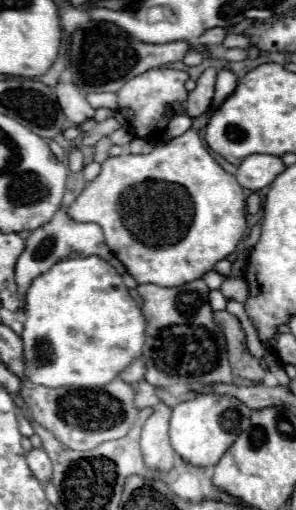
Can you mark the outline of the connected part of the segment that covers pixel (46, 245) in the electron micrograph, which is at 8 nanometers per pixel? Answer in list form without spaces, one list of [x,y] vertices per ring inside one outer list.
[[[60,208],[50,222],[40,226],[40,230],[32,230],[30,236],[26,238],[26,248],[16,262],[16,284],[18,284],[20,298],[24,298],[32,280],[36,276],[44,274],[46,270],[50,270],[56,262],[68,260],[68,258],[78,258],[78,256],[92,256],[92,254],[96,254],[104,260],[114,258],[112,252],[108,250],[108,244],[104,242],[104,234],[102,234],[100,226],[96,226],[94,222],[76,222],[76,220],[68,218],[66,208]]]

